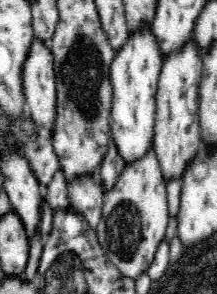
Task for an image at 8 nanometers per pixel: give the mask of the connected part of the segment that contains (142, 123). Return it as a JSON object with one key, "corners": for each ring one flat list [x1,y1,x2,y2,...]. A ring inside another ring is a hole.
{"corners":[[144,24,135,33,130,34,128,41,117,49,109,71,113,89,109,118,111,138,126,165,134,165,134,161,146,157,148,149,152,149,156,115,155,97,163,64,162,52,151,26]]}

